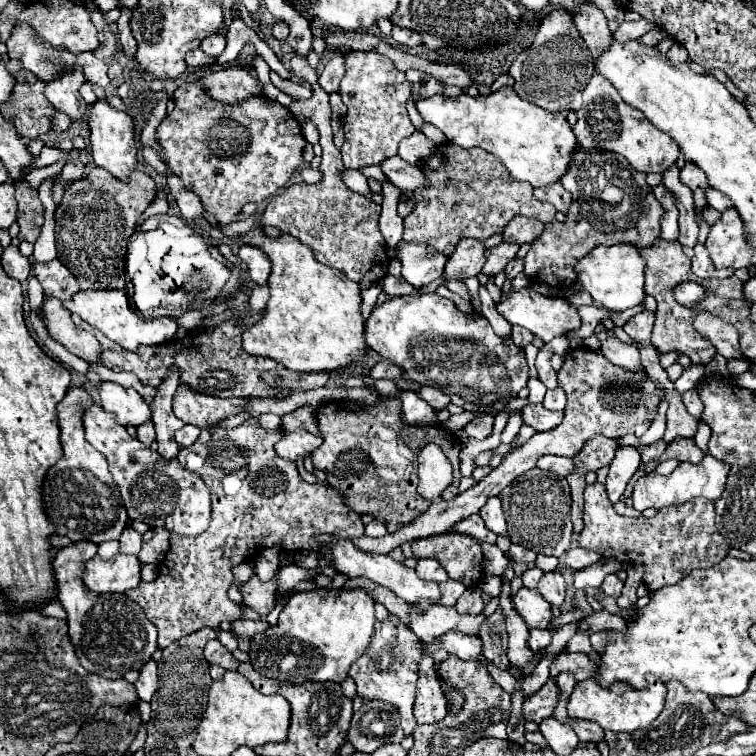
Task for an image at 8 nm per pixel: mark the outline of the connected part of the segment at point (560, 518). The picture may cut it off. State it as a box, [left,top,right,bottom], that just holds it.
[500,469,572,557]

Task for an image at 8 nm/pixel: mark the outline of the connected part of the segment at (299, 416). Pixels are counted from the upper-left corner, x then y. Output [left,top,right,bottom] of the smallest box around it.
[283,406,321,437]

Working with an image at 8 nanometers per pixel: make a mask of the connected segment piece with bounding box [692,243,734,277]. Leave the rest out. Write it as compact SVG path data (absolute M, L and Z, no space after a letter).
M700 243L694 247L692 271L694 271L698 277L730 277L730 275L734 275L732 269L716 269L714 263L710 261L710 255L706 253L706 247L700 245Z

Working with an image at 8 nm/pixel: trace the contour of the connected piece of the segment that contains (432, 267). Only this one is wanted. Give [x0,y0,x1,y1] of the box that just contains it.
[398,241,446,289]

